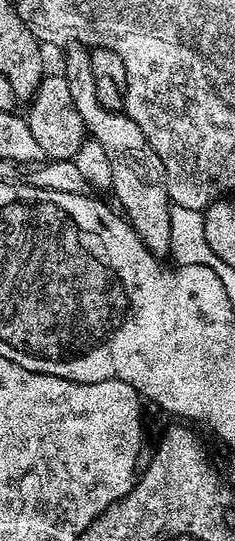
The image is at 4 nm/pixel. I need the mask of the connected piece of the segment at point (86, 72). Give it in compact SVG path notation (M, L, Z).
M70 45L66 52L63 72L69 82L69 96L73 98L73 106L77 106L77 112L85 122L88 137L105 146L109 167L113 170L110 191L115 192L116 198L119 199L118 207L125 213L127 223L139 235L141 242L150 252L160 258L170 257L173 205L167 189L165 166L161 166L157 150L149 146L137 122L130 120L122 111L114 112L106 109L98 101L90 51L84 45Z

